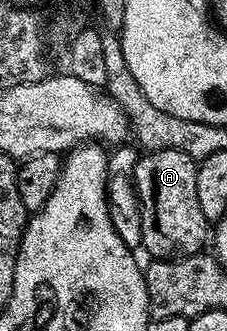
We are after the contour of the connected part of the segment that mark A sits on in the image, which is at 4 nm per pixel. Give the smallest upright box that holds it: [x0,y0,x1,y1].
[134,149,208,259]

